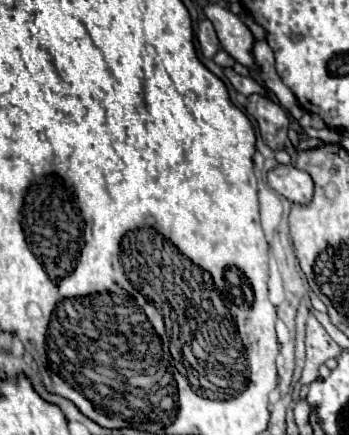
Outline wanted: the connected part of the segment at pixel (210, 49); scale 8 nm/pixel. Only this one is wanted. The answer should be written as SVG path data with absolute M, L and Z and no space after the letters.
M202 20L198 24L198 42L200 42L202 54L206 58L214 58L220 44L218 44L218 38L216 38L216 32L214 32L214 26L210 20Z

